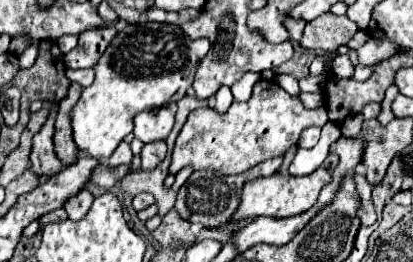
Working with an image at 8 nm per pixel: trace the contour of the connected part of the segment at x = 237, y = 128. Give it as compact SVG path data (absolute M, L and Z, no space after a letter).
M260 79L256 85L254 85L254 91L252 91L252 97L250 101L246 103L232 103L232 107L224 113L224 115L218 115L214 109L210 107L204 107L204 109L196 109L188 115L178 139L176 139L176 145L174 145L174 151L172 151L172 159L170 159L170 173L176 175L182 167L190 165L194 169L214 169L214 171L220 171L222 175L240 175L248 169L252 169L254 165L266 161L266 159L272 159L272 157L278 157L278 155L284 155L288 147L296 145L298 143L298 137L300 133L310 127L310 125L324 125L328 121L328 113L324 107L318 107L314 111L308 111L298 97L290 97L282 87L278 87L274 81L266 81L266 79Z

